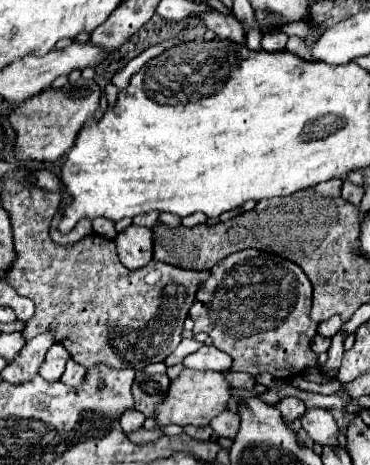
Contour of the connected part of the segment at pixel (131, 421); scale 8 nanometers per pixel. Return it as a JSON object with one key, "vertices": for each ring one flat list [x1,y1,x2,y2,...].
{"vertices":[[133,408,133,410,125,410,125,412,123,412,123,416,121,416,121,428,125,430,125,434,129,434,131,430,141,428,143,420,145,420,145,416,143,416,143,414,139,414,135,408]]}

